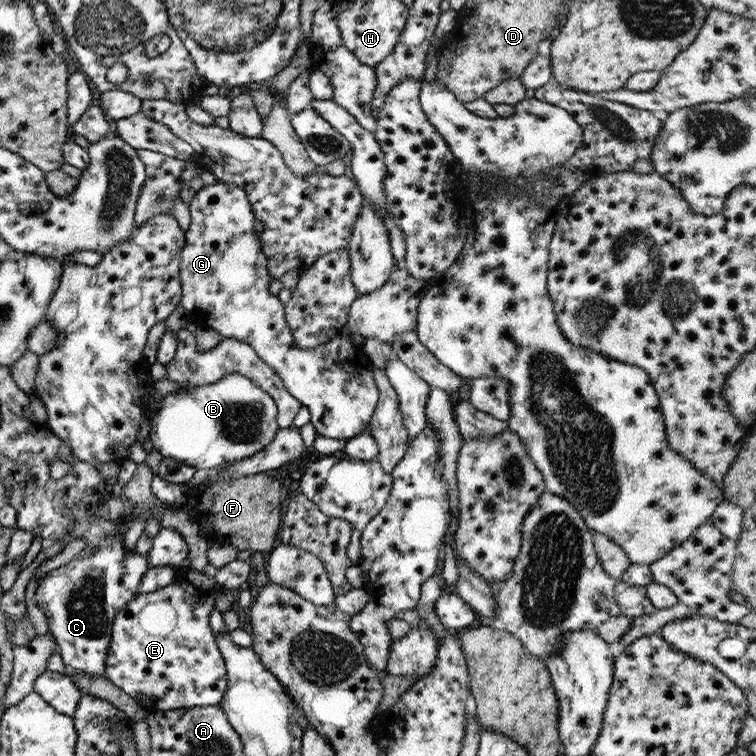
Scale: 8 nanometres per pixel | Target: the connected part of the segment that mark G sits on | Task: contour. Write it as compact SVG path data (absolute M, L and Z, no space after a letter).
M215 180L212 184L203 185L201 189L195 192L193 197L189 199L189 202L187 202L187 208L190 214L190 223L187 226L187 229L184 230L185 242L183 243L183 249L181 249L179 257L178 274L178 280L181 286L181 296L178 304L181 308L183 308L183 314L187 319L187 322L193 323L197 329L211 329L225 338L234 338L239 342L243 342L251 346L261 361L265 362L265 364L267 364L269 368L273 369L275 373L277 373L277 376L281 378L281 382L283 383L285 390L287 390L293 398L297 399L301 405L308 408L310 422L313 425L313 428L315 428L317 435L323 435L324 437L333 439L350 439L351 437L359 434L359 431L368 426L378 399L378 390L375 386L375 382L373 382L373 376L371 376L371 369L374 367L367 360L362 348L353 344L353 342L351 342L351 338L348 338L348 336L344 333L340 333L338 336L331 338L329 342L315 346L315 348L311 348L311 350L303 350L303 348L295 346L291 331L289 330L288 324L284 318L284 304L281 304L281 301L277 299L277 295L272 295L268 291L268 285L271 279L270 274L267 273L266 269L265 260L267 260L267 258L263 256L261 242L259 242L259 238L257 238L257 235L255 234L253 226L254 216L251 204L249 204L249 200L247 198L247 193L237 185Z

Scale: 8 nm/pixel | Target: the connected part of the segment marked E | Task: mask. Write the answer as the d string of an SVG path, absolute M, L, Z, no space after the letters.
M185 567L183 572L181 572L173 582L167 584L167 586L163 586L149 593L137 593L123 608L118 610L112 621L111 638L107 655L105 655L104 677L111 682L111 684L117 686L121 692L135 698L147 711L166 711L169 709L186 709L192 706L217 705L223 693L225 693L225 689L227 689L227 676L223 657L219 653L217 643L215 643L215 636L209 627L209 616L211 615L211 610L214 608L213 604L215 604L215 598L217 598L217 594L219 594L220 588L221 586L211 580L203 571Z

